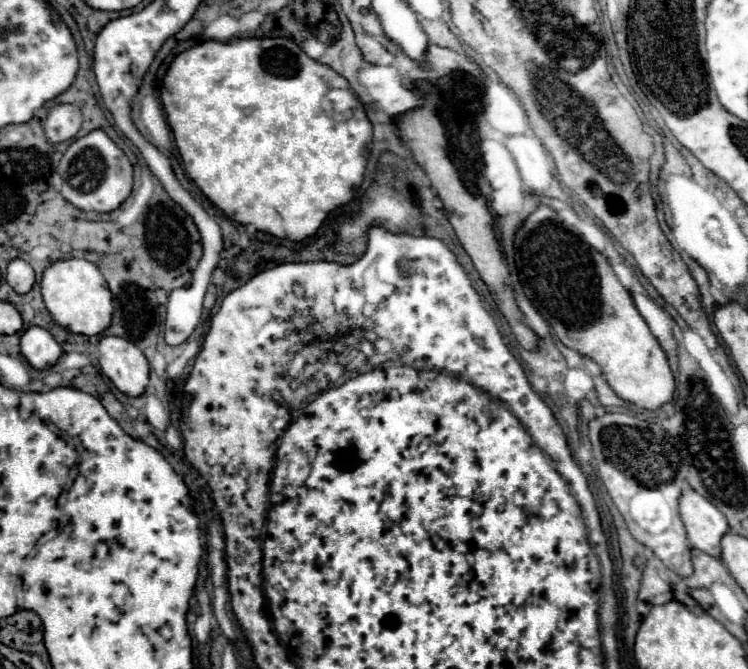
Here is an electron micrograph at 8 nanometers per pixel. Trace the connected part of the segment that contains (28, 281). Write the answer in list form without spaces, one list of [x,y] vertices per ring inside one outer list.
[[[14,259],[6,267],[6,281],[16,293],[28,293],[34,285],[34,271],[24,259]]]

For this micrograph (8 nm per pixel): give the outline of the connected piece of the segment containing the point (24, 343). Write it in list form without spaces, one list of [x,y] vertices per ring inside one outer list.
[[[38,325],[24,329],[20,337],[20,351],[34,369],[48,369],[62,355],[62,349],[56,339],[44,327]]]

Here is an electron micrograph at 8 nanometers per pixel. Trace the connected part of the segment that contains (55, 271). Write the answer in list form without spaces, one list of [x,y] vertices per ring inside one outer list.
[[[58,259],[44,269],[40,289],[46,309],[58,325],[82,335],[98,335],[110,325],[112,293],[94,263],[86,259]]]

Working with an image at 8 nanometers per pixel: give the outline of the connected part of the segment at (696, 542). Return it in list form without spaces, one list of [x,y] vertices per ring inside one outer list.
[[[686,487],[680,495],[680,517],[688,533],[688,541],[694,549],[708,555],[720,555],[720,539],[728,531],[726,517],[698,491]]]

